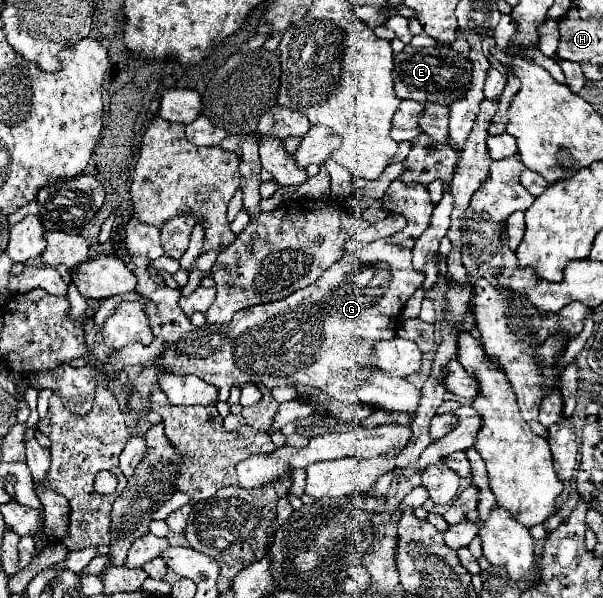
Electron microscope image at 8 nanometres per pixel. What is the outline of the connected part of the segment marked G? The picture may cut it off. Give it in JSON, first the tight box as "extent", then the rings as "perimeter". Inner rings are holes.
{"extent":[126,179,434,403],"perimeter":[[[396,179],[382,199],[390,211],[407,218],[408,223],[402,231],[372,241],[358,251],[344,253],[340,261],[326,269],[312,285],[278,303],[248,307],[238,311],[230,323],[206,323],[202,327],[194,327],[180,309],[178,299],[182,293],[178,289],[158,287],[148,273],[148,263],[164,255],[160,231],[130,219],[126,227],[126,247],[136,265],[136,291],[148,303],[146,309],[152,333],[162,337],[168,347],[168,353],[162,359],[156,359],[156,365],[162,365],[172,373],[190,373],[206,379],[206,383],[218,387],[218,397],[222,401],[228,399],[234,385],[260,381],[268,389],[296,383],[310,385],[342,403],[362,403],[356,397],[358,375],[362,373],[360,363],[372,357],[374,343],[396,337],[398,317],[406,301],[424,281],[424,275],[412,267],[412,247],[428,227],[434,209],[428,187],[422,183],[408,185]],[[350,275],[354,275],[352,283],[346,281]]]}

